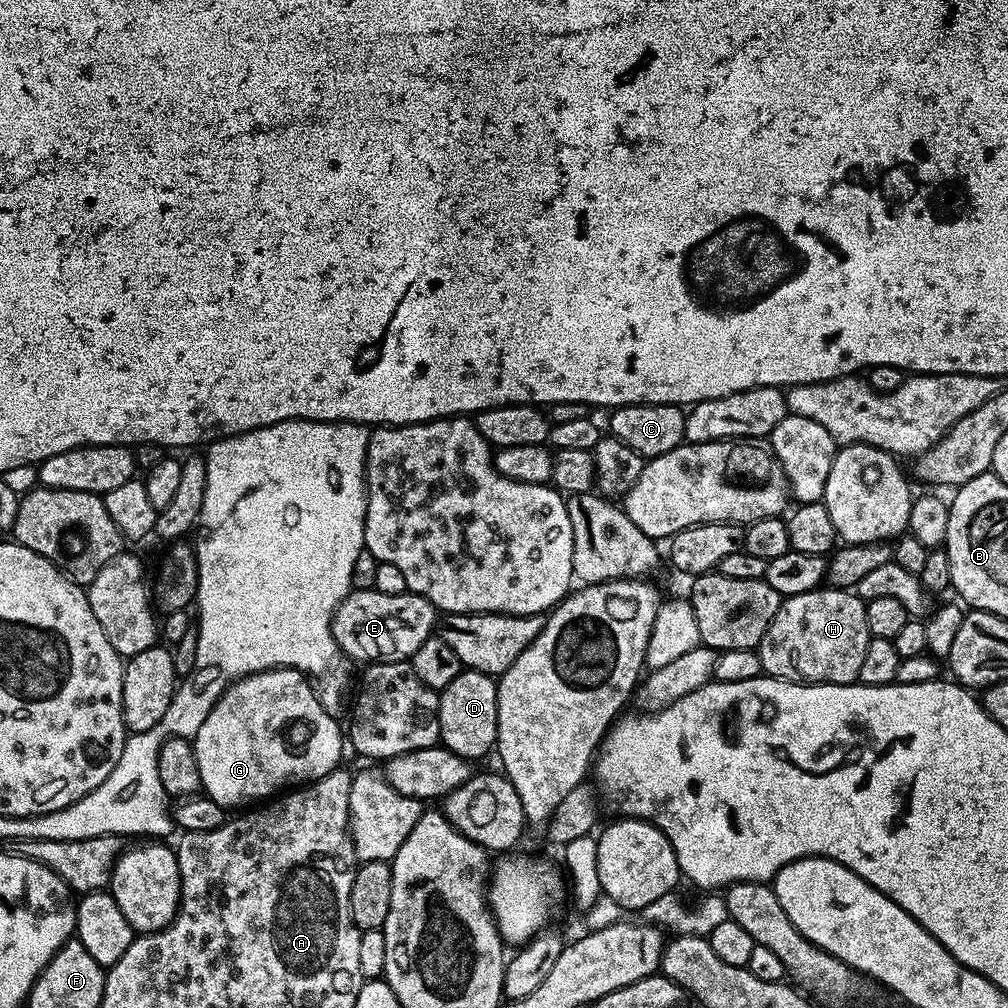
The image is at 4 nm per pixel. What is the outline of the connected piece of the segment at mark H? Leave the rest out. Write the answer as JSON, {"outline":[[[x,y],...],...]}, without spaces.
{"outline":[[[821,586],[806,594],[798,594],[797,596],[789,596],[781,599],[778,614],[774,614],[774,618],[770,622],[766,634],[760,640],[760,647],[758,649],[760,654],[760,666],[763,675],[774,676],[777,680],[793,680],[796,684],[855,684],[860,678],[862,662],[866,655],[866,646],[868,645],[869,639],[868,627],[866,626],[865,601],[861,600],[860,597],[856,595],[855,591],[831,586]]]}

